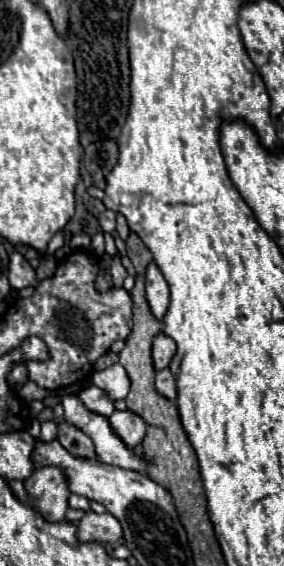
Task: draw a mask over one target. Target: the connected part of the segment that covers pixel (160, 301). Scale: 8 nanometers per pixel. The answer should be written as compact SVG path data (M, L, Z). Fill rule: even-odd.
M150 264L146 268L146 298L150 302L152 314L162 322L170 306L170 290L156 264Z

